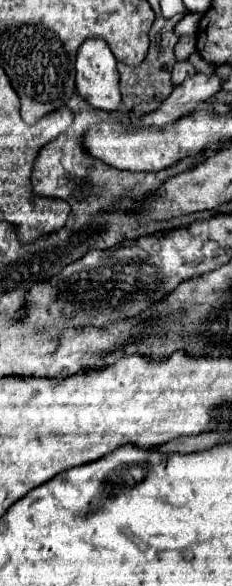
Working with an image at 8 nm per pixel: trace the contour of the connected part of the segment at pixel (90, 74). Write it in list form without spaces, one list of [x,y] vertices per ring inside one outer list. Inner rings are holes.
[[[89,39],[79,47],[77,93],[95,109],[117,111],[121,105],[117,59],[103,39]]]

